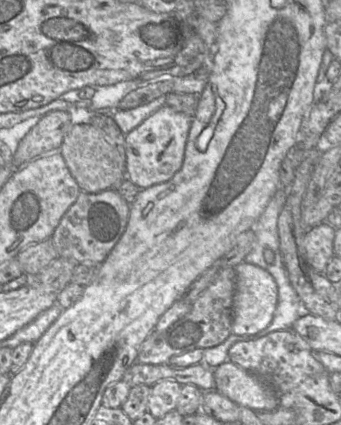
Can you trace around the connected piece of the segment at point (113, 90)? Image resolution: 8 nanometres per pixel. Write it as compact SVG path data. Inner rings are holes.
M136 78L133 80L121 81L116 84L95 87L96 91L89 106L94 113L102 113L113 116L113 112L118 108L119 102L131 91L152 82Z

